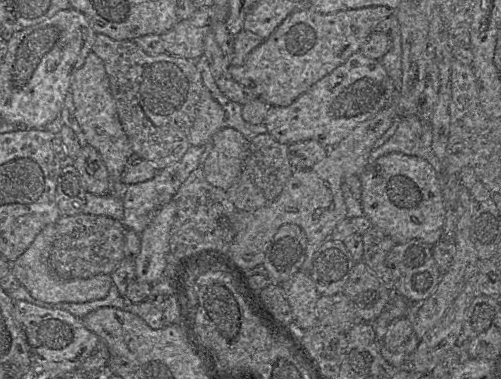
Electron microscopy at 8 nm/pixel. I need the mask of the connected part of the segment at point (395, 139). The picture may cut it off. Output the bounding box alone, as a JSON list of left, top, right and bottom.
[369,115,444,175]

